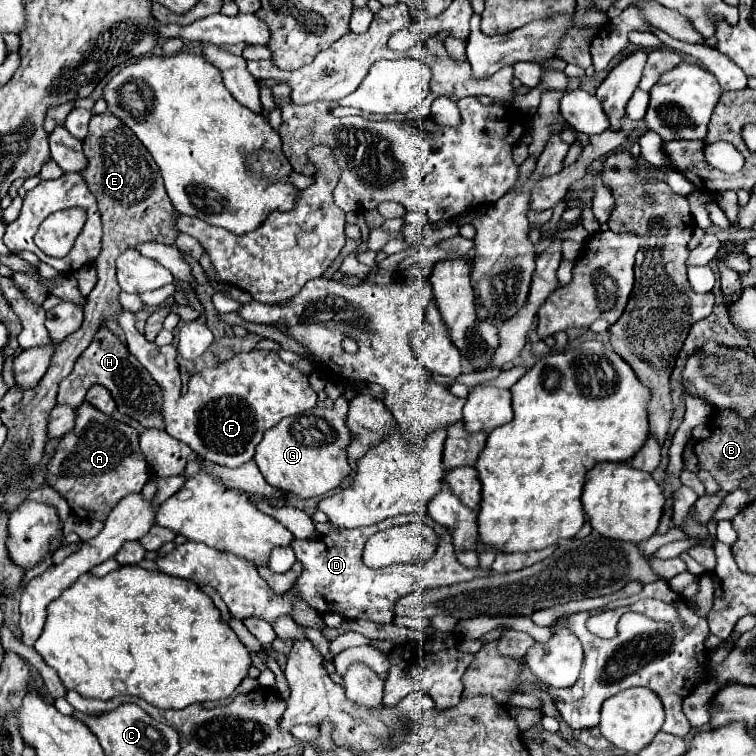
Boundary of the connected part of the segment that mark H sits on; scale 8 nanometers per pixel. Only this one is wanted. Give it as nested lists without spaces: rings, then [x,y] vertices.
[[[99,328],[93,342],[87,350],[77,358],[73,372],[61,382],[57,402],[79,406],[93,384],[101,384],[111,390],[117,410],[135,418],[143,428],[157,428],[165,430],[163,420],[163,392],[161,386],[151,378],[151,374],[141,366],[141,362],[119,342],[119,338],[109,328]]]

